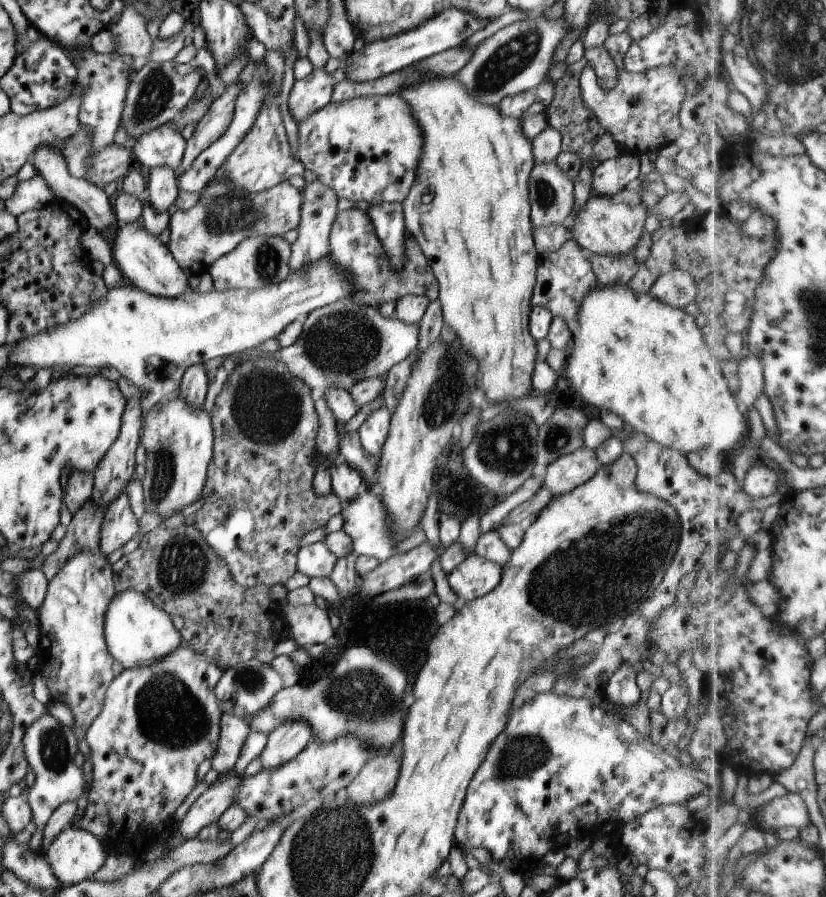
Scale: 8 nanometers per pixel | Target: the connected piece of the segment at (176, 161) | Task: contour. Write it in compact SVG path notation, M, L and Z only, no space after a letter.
M173 119L168 124L142 134L135 140L131 150L135 152L137 165L143 170L150 170L154 166L168 166L178 176L185 148L186 141Z

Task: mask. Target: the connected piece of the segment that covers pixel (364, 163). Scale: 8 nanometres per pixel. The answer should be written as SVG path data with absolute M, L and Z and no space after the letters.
M389 94L388 96L369 96L354 98L354 100L343 100L342 102L331 102L310 114L306 120L302 120L298 126L298 158L304 165L305 170L311 170L316 176L317 180L322 184L329 186L337 194L339 198L346 198L346 200L352 200L352 202L368 202L370 205L376 205L380 203L396 203L402 204L416 180L418 172L419 156L422 156L422 144L424 144L424 138L420 126L418 126L418 120L412 116L412 108L410 104L406 103L400 95Z

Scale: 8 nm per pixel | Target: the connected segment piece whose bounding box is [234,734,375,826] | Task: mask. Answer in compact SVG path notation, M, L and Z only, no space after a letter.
M344 734L334 738L332 742L320 742L318 738L310 739L310 742L298 753L296 758L290 762L278 766L278 768L261 769L255 776L245 776L238 786L238 794L234 798L234 803L242 806L246 814L252 818L269 820L287 826L299 816L310 816L319 806L326 805L330 798L338 791L344 789L358 776L362 766L374 755L362 740L354 734Z

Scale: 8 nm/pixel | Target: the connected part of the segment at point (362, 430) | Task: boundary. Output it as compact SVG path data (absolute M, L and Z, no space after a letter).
M382 406L382 408L370 412L366 416L364 424L361 424L357 430L362 450L366 450L366 454L376 458L376 460L380 460L382 447L388 436L390 419L390 411L387 407Z

